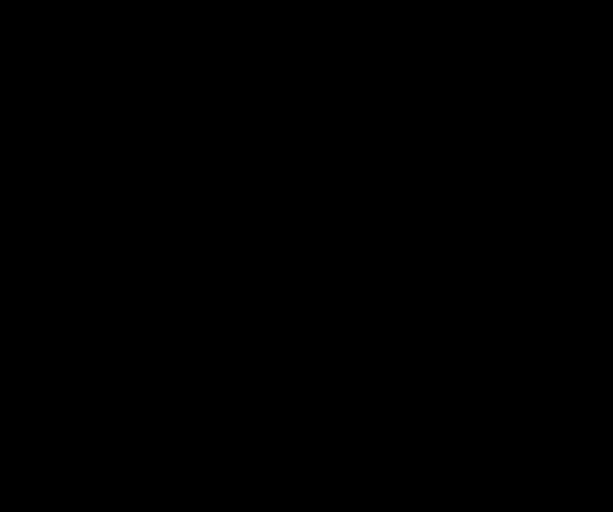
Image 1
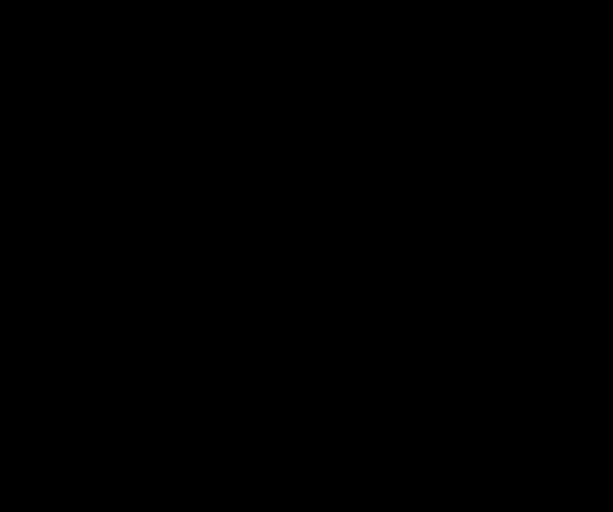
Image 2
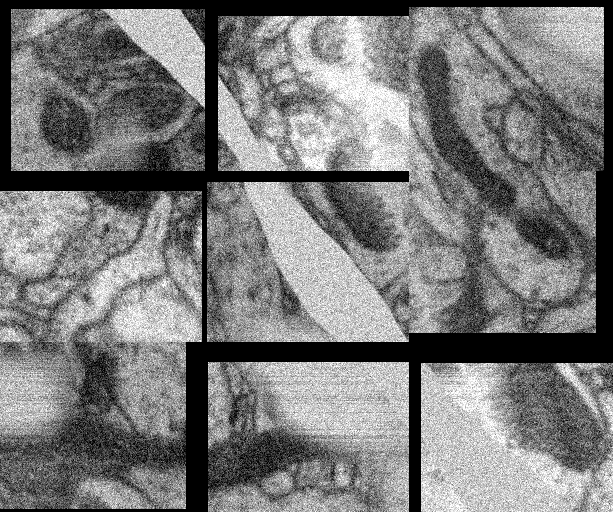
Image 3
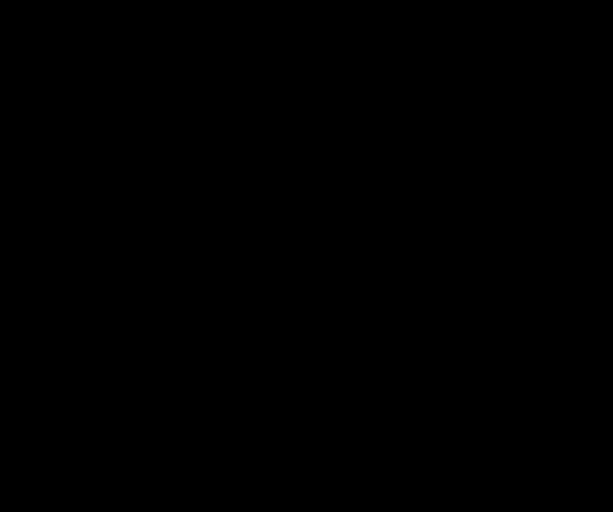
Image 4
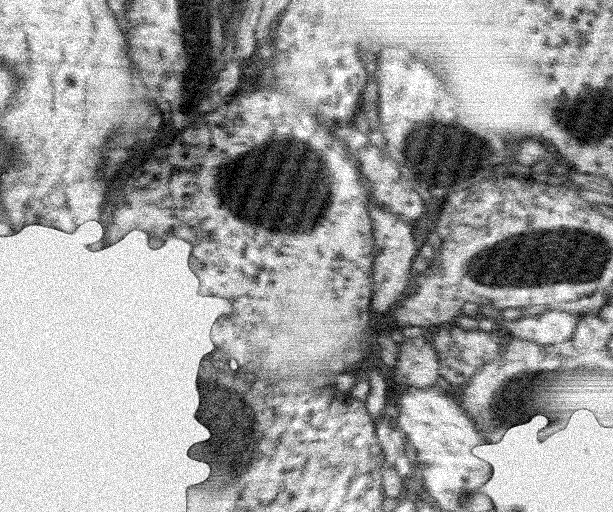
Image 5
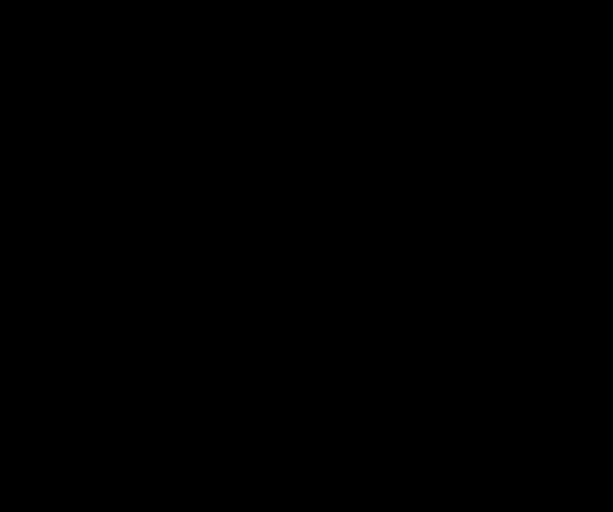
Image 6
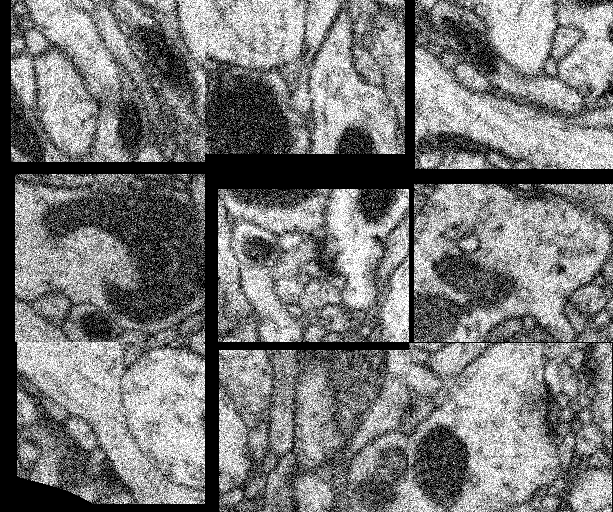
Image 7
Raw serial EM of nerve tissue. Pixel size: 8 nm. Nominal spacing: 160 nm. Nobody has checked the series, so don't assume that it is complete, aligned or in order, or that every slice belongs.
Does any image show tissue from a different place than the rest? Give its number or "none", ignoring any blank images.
5

